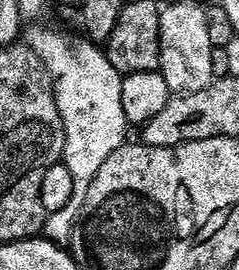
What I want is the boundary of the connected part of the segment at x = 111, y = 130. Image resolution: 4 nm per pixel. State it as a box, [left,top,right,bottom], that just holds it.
[25,26,129,248]

